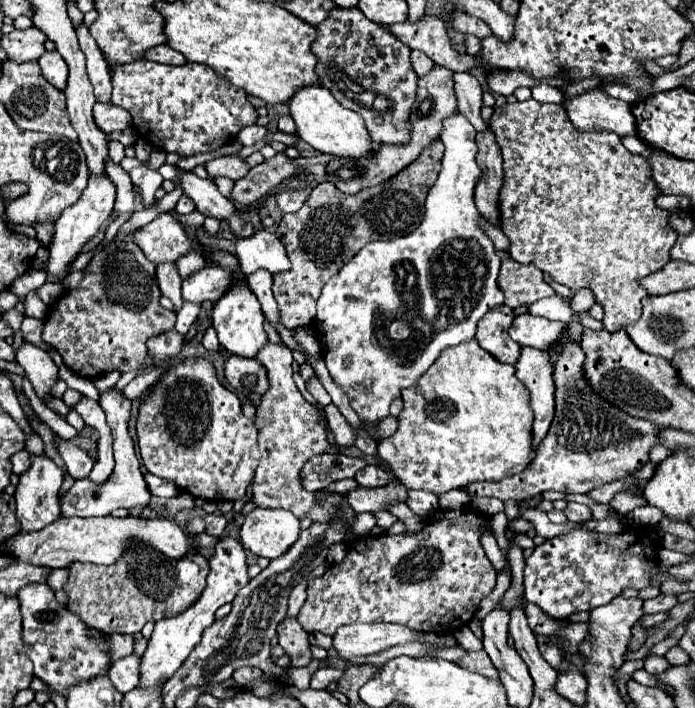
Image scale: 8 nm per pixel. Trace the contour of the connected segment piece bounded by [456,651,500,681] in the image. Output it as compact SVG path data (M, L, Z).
M466 651L466 655L464 655L460 661L456 661L456 663L458 663L460 667L468 669L468 671L474 671L474 673L480 673L480 675L484 675L484 677L488 677L488 679L500 681L496 667L492 665L490 657L488 657L484 651Z

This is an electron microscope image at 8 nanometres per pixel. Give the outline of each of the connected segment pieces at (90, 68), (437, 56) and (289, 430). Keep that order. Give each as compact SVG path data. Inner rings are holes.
M80 25L76 29L76 33L78 33L80 49L86 55L86 71L88 71L90 83L94 85L94 95L96 95L98 101L108 103L110 101L110 93L112 93L108 63L102 57L102 51L98 49L98 45L96 45L94 37L90 35L90 31L86 29L86 25Z
M424 15L418 23L402 21L388 27L410 49L424 51L434 63L448 67L454 73L468 73L474 67L480 67L478 55L466 55L452 49L448 41L446 23L440 15Z
M266 343L256 359L266 367L270 389L264 393L256 423L258 423L258 447L260 447L260 465L252 481L252 499L258 507L280 507L292 511L296 517L310 517L312 521L328 521L332 517L342 517L348 525L354 521L354 513L346 503L344 495L330 495L324 503L314 501L314 493L306 491L300 483L300 467L318 453L324 453L328 447L324 427L318 421L318 411L300 395L294 377L292 377L292 351L278 343ZM336 505L342 509L338 511Z

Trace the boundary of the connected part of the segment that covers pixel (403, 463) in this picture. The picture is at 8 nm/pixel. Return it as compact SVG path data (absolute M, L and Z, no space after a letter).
M476 339L446 349L416 381L416 385L402 389L404 409L398 415L398 429L394 435L378 443L376 455L356 453L356 447L338 447L332 433L328 441L338 453L346 457L360 457L366 465L386 463L390 471L404 483L406 489L422 489L442 495L450 489L466 485L470 481L500 481L524 471L532 461L532 409L528 389L516 379L514 367L496 361L484 351Z

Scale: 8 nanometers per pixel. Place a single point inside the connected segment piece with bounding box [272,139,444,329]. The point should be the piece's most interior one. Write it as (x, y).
(331, 227)

